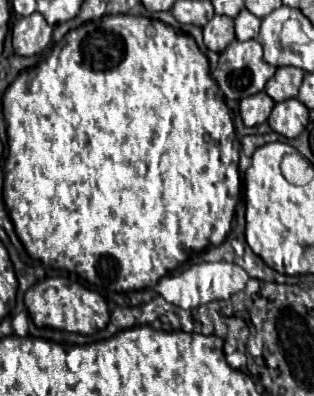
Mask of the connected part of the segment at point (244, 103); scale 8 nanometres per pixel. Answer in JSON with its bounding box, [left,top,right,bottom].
[240,92,274,126]

